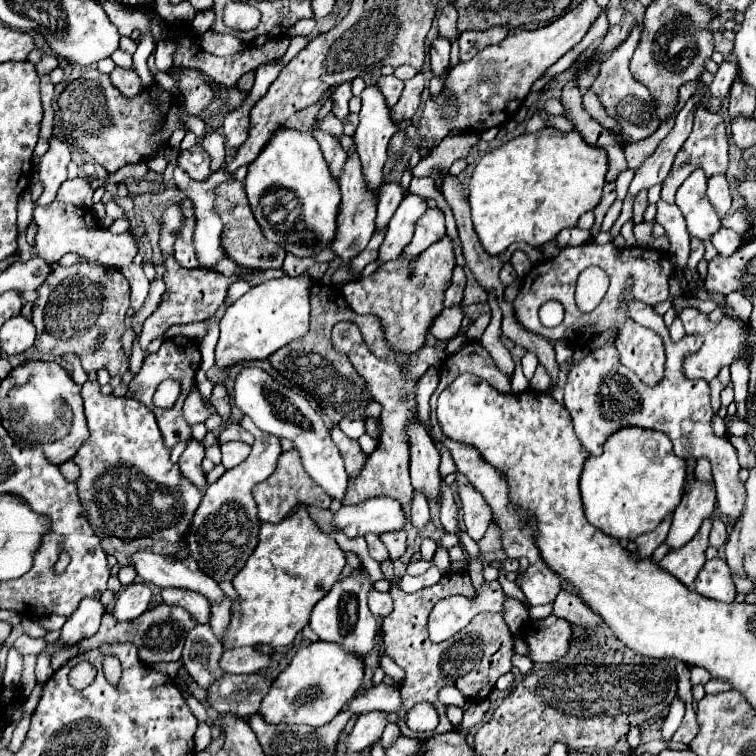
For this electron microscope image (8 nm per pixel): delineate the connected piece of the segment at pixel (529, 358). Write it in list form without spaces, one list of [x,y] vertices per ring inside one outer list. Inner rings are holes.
[[[526,352],[526,354],[522,356],[522,368],[524,368],[524,374],[526,374],[526,378],[528,378],[528,380],[532,378],[532,374],[534,374],[534,370],[536,370],[536,366],[538,366],[536,356],[532,356],[532,352]]]

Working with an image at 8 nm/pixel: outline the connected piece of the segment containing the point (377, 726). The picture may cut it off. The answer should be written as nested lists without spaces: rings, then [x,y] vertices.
[[[368,712],[360,714],[354,730],[338,740],[338,752],[340,754],[352,754],[362,752],[364,748],[370,748],[374,740],[382,736],[382,730],[386,726],[386,714],[384,712]]]

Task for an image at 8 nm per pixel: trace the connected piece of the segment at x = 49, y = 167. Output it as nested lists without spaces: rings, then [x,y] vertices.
[[[52,136],[50,138],[50,150],[40,158],[40,164],[38,164],[40,180],[44,184],[42,198],[46,200],[46,204],[54,202],[58,188],[66,180],[66,166],[70,162],[70,156],[72,156],[70,146]]]

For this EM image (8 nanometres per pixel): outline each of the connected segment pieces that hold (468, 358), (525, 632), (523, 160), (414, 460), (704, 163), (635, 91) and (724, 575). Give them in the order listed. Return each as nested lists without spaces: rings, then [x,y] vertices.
[[[468,342],[464,346],[464,350],[448,356],[442,362],[442,366],[440,366],[440,384],[438,384],[436,392],[430,398],[430,408],[432,410],[436,408],[436,398],[440,396],[440,392],[448,384],[452,384],[462,372],[470,372],[470,374],[476,374],[476,376],[484,378],[498,392],[512,392],[510,390],[510,378],[496,368],[494,360],[488,354],[488,350],[480,342]]]
[[[552,614],[542,620],[528,620],[522,628],[522,638],[526,638],[528,658],[534,664],[550,664],[566,656],[572,628],[570,622]]]
[[[544,128],[534,134],[522,134],[496,150],[488,152],[472,172],[468,202],[472,210],[474,230],[484,246],[484,250],[492,256],[504,252],[512,242],[526,242],[530,246],[542,246],[558,236],[562,228],[576,226],[578,218],[594,210],[600,202],[604,176],[608,170],[608,156],[602,148],[594,148],[586,144],[580,132],[562,132],[556,128]]]
[[[420,420],[408,426],[408,442],[410,442],[410,476],[414,490],[424,494],[426,500],[436,500],[440,504],[442,502],[440,492],[442,476],[438,472],[440,452],[434,446],[432,438],[428,436],[426,428],[420,424]]]
[[[698,108],[696,110],[696,118],[694,118],[694,130],[689,138],[684,142],[680,152],[676,154],[674,166],[664,182],[662,188],[662,200],[664,202],[674,202],[674,194],[678,190],[678,186],[688,178],[688,174],[696,168],[704,168],[706,176],[714,176],[714,174],[724,174],[728,170],[728,138],[726,138],[726,130],[724,130],[724,120],[718,114],[710,114],[706,108]]]
[[[634,28],[628,36],[628,40],[624,44],[620,44],[612,56],[600,64],[600,74],[598,78],[594,80],[592,84],[592,92],[598,96],[598,100],[602,102],[604,110],[616,118],[622,126],[622,136],[626,136],[626,142],[636,142],[636,140],[642,140],[642,138],[648,138],[650,134],[654,134],[660,126],[658,118],[656,118],[656,108],[654,108],[654,102],[652,102],[652,96],[648,92],[646,86],[642,86],[640,82],[636,82],[628,70],[628,62],[634,54],[634,46],[638,44],[638,38],[640,38],[640,30]]]
[[[720,558],[706,560],[704,568],[700,570],[694,582],[694,590],[716,602],[734,602],[736,586],[732,582],[726,560],[720,560]]]

